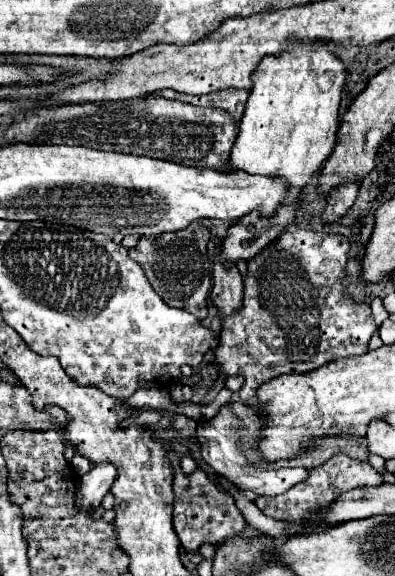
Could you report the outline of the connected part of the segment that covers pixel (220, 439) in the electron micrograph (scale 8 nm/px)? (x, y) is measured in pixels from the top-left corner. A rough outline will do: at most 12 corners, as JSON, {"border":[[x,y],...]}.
{"border":[[224,404],[198,422],[206,464],[234,486],[278,496],[306,468],[264,470],[240,446],[242,420]]}

